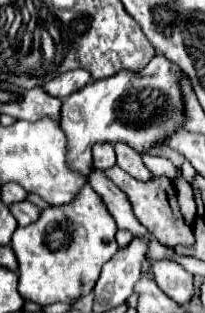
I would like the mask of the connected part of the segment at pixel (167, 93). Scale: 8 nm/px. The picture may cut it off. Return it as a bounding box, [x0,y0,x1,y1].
[62,54,186,178]

